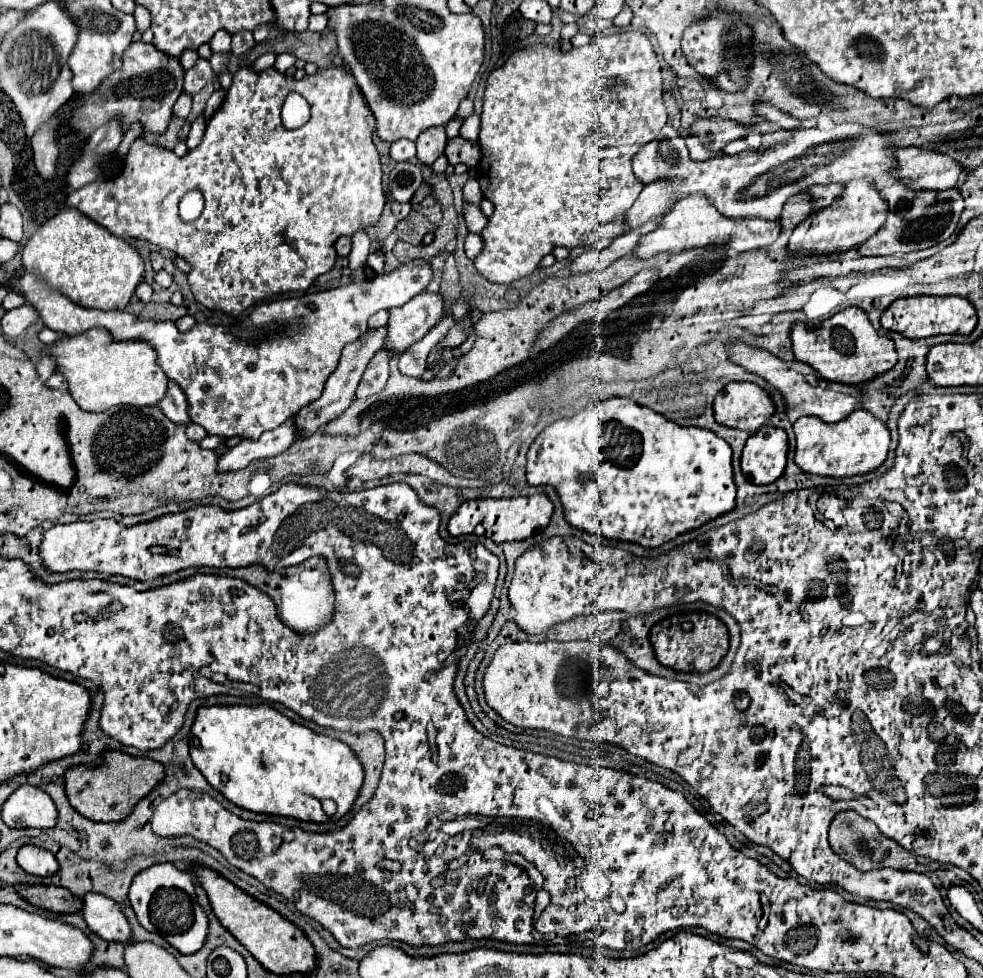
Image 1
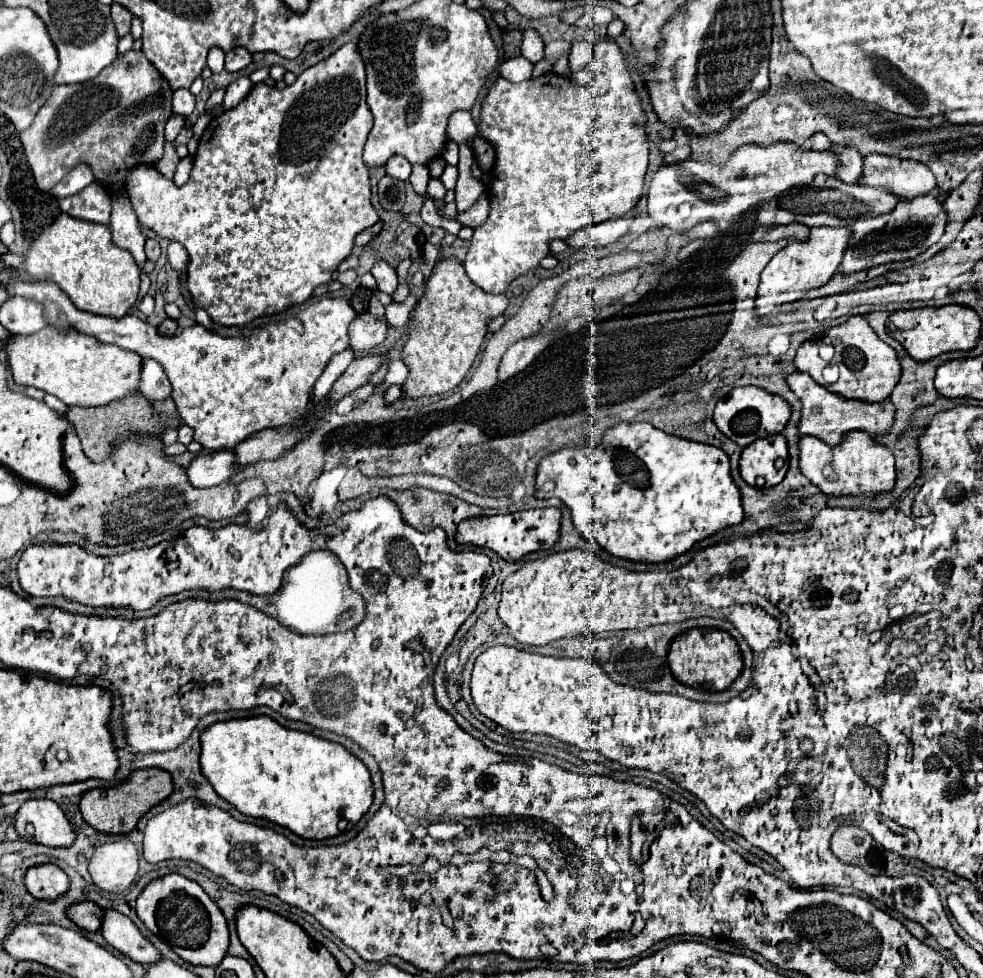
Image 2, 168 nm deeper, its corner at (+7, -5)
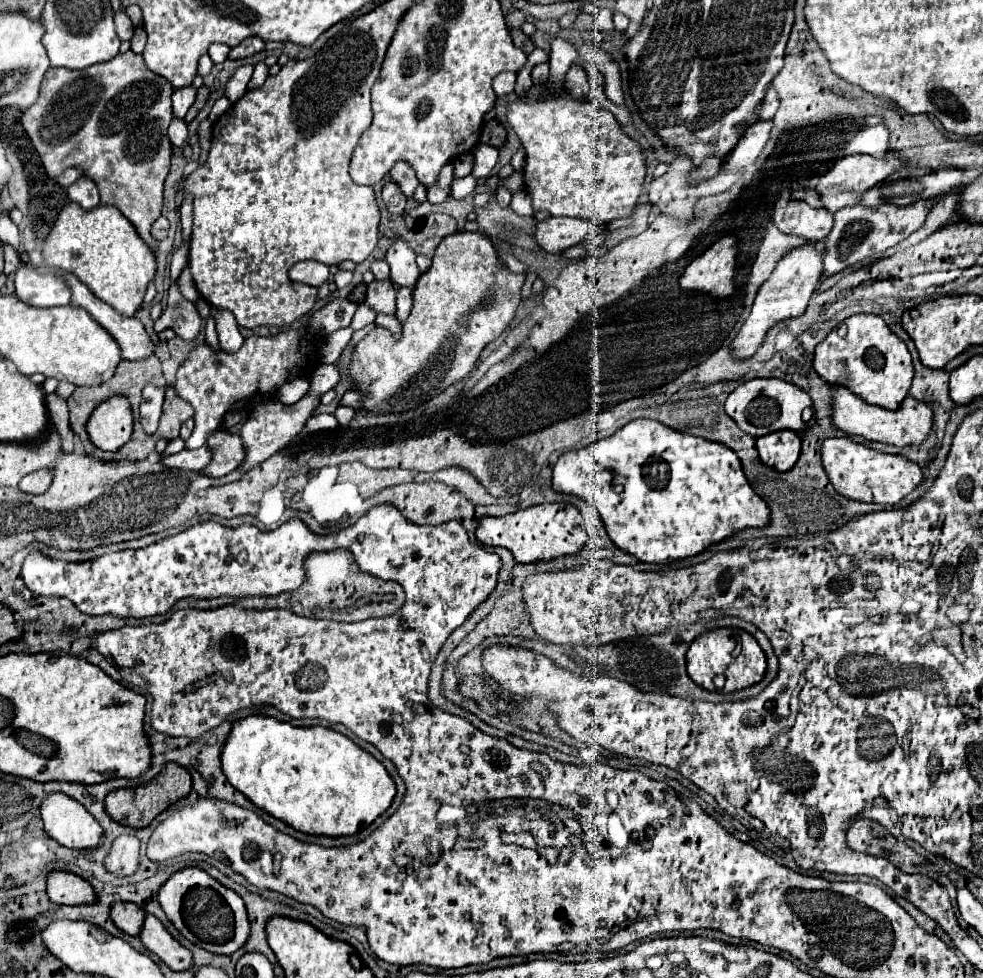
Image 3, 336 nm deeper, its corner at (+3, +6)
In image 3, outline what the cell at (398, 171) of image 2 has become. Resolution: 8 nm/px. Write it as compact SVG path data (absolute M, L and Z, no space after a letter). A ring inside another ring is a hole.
M398 162L392 170L390 170L390 178L400 186L400 190L406 194L406 198L410 198L418 186L418 178L414 174L414 170L406 164L406 162Z

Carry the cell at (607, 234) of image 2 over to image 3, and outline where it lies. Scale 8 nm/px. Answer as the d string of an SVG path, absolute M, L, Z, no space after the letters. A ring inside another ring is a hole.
M546 218L542 222L536 222L534 228L534 240L538 242L540 248L546 252L560 254L566 248L572 248L592 236L598 230L596 224L588 220L578 220L578 218Z

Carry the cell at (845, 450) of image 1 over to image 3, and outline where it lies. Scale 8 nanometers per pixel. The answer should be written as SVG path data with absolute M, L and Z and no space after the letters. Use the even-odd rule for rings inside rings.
M828 438L822 446L822 464L824 470L834 484L834 488L860 502L876 502L876 504L898 504L902 498L906 498L920 482L924 480L922 468L896 454L884 454L876 452L864 444L858 444L850 438Z

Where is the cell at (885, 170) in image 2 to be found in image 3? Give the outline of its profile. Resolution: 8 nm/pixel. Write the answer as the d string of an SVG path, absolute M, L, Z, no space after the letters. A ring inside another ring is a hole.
M890 152L886 158L874 158L870 154L848 154L844 158L840 158L824 176L820 176L816 192L822 200L822 206L830 212L838 212L846 206L856 206L858 204L858 196L862 196L862 192L866 192L866 188L872 188L874 184L882 182L884 178L888 178L892 172L900 170L902 162L898 160L896 152Z

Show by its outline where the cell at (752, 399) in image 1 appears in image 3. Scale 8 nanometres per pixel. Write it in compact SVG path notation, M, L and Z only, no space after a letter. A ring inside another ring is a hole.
M756 378L740 384L728 396L726 414L738 424L738 428L742 428L754 438L760 438L776 430L794 430L794 432L806 430L808 424L802 420L802 410L810 406L812 406L812 400L802 388L778 378L768 378L768 380Z

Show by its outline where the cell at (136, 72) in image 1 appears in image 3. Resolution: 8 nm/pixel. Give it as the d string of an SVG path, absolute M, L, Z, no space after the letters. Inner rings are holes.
M128 50L84 70L50 68L36 104L22 116L22 126L42 158L46 174L56 178L66 168L78 168L98 186L100 202L116 206L152 248L156 248L156 240L152 240L150 228L162 212L164 178L172 158L166 134L172 120L170 96L168 80L150 72L144 58Z

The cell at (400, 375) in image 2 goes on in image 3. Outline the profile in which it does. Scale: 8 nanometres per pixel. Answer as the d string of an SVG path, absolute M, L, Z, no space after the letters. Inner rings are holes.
M378 314L375 323L379 326L388 328L396 338L401 338L402 326L396 315Z

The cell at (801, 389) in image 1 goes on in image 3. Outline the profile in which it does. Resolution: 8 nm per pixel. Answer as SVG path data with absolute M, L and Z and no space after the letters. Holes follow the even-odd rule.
M832 386L832 422L836 428L842 428L846 434L858 434L866 440L894 444L894 446L918 446L928 440L932 424L934 424L934 412L928 404L914 400L912 396L906 396L906 400L900 404L898 410L888 412L886 408L878 408L872 404L866 404L862 398L854 396L846 388Z

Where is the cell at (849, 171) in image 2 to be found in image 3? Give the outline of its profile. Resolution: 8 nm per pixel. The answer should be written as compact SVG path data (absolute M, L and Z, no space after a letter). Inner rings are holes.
M884 124L872 126L872 128L864 128L862 132L858 132L852 140L848 140L848 144L844 146L842 154L852 154L852 152L862 152L862 154L870 154L870 156L886 156L886 152L890 152L890 130Z

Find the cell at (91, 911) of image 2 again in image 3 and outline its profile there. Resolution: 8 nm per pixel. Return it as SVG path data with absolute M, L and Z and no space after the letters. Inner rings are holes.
M116 902L112 906L110 916L120 930L124 930L130 936L138 936L142 932L146 910L142 910L134 902Z

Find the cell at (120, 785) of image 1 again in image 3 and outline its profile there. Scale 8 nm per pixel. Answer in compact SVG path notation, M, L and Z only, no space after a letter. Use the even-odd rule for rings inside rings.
M170 762L166 766L166 770L154 778L150 784L140 786L140 788L120 788L114 790L106 796L106 812L122 826L130 826L130 828L146 828L160 812L164 812L170 804L186 798L192 790L190 784L190 772L186 772L186 768Z

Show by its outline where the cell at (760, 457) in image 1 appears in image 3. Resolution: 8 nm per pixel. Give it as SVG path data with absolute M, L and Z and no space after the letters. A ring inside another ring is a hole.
M778 430L756 440L760 460L778 472L786 472L796 464L800 456L800 444L800 436L792 430Z

